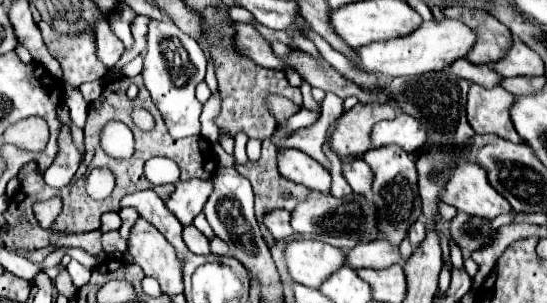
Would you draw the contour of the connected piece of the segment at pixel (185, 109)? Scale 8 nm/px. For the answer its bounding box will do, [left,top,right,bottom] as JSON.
[143,20,205,138]

